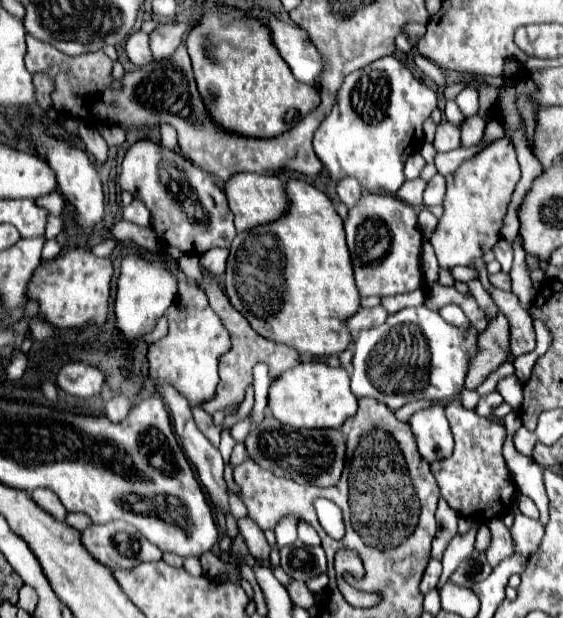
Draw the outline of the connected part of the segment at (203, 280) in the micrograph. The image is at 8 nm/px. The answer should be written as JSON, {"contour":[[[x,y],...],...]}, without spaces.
{"contour":[[[191,254],[183,256],[183,258],[179,260],[179,268],[185,272],[187,278],[195,280],[195,282],[199,284],[199,288],[207,294],[207,300],[209,300],[211,308],[221,316],[221,320],[223,320],[223,324],[227,326],[227,330],[231,332],[231,340],[233,340],[233,348],[231,348],[227,354],[223,354],[221,360],[219,360],[219,376],[221,376],[221,380],[219,380],[219,384],[217,384],[215,398],[203,404],[203,410],[205,410],[205,412],[215,414],[217,410],[221,410],[221,408],[225,408],[225,406],[243,402],[245,390],[247,390],[247,386],[253,382],[253,366],[255,366],[255,364],[259,364],[259,362],[267,364],[267,366],[269,366],[269,376],[271,376],[271,380],[277,380],[277,376],[281,376],[285,370],[293,368],[295,364],[301,364],[301,354],[299,354],[299,350],[295,350],[295,348],[291,348],[291,346],[287,346],[287,344],[277,344],[277,342],[273,342],[273,340],[267,340],[267,338],[259,336],[259,332],[255,332],[255,330],[251,328],[251,324],[247,322],[247,318],[231,306],[231,302],[227,300],[225,292],[219,288],[217,278],[215,278],[215,276],[207,276],[207,274],[201,270],[201,266],[199,266],[199,256],[191,256]]]}

